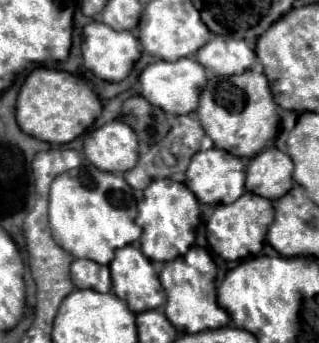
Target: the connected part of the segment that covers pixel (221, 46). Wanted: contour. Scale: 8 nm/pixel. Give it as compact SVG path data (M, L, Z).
M215 35L197 51L195 59L207 71L227 77L251 69L257 61L257 55L251 47L247 47L243 39L227 39L227 35Z

